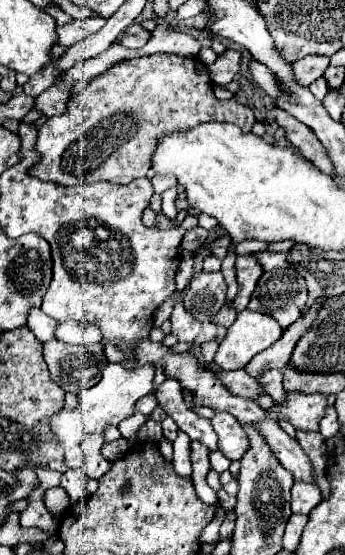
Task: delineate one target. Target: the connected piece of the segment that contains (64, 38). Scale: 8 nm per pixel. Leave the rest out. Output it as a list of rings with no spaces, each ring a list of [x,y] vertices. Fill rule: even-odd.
[[[94,16],[88,20],[72,20],[66,26],[58,26],[56,44],[58,46],[72,46],[80,42],[80,38],[88,36],[90,32],[98,32],[98,28],[104,24],[102,16]]]

